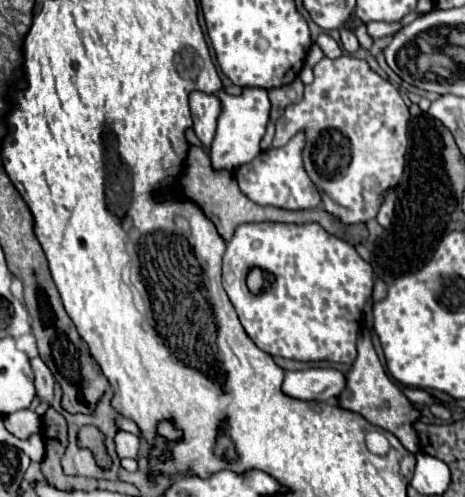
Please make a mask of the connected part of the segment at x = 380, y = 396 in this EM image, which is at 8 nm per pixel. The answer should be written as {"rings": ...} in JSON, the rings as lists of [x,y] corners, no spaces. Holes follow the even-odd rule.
{"rings":[[[367,331],[359,333],[357,351],[359,351],[359,355],[357,355],[353,367],[349,369],[349,373],[345,375],[347,385],[337,397],[339,407],[347,409],[347,411],[353,411],[353,413],[359,413],[371,425],[377,425],[377,427],[381,427],[385,431],[391,431],[403,443],[403,447],[407,451],[417,453],[419,451],[419,435],[417,435],[413,425],[415,425],[415,421],[419,421],[421,413],[417,409],[413,409],[411,401],[403,395],[401,387],[395,381],[391,381],[391,377],[385,373]],[[353,391],[355,391],[355,399],[353,399]]]}

